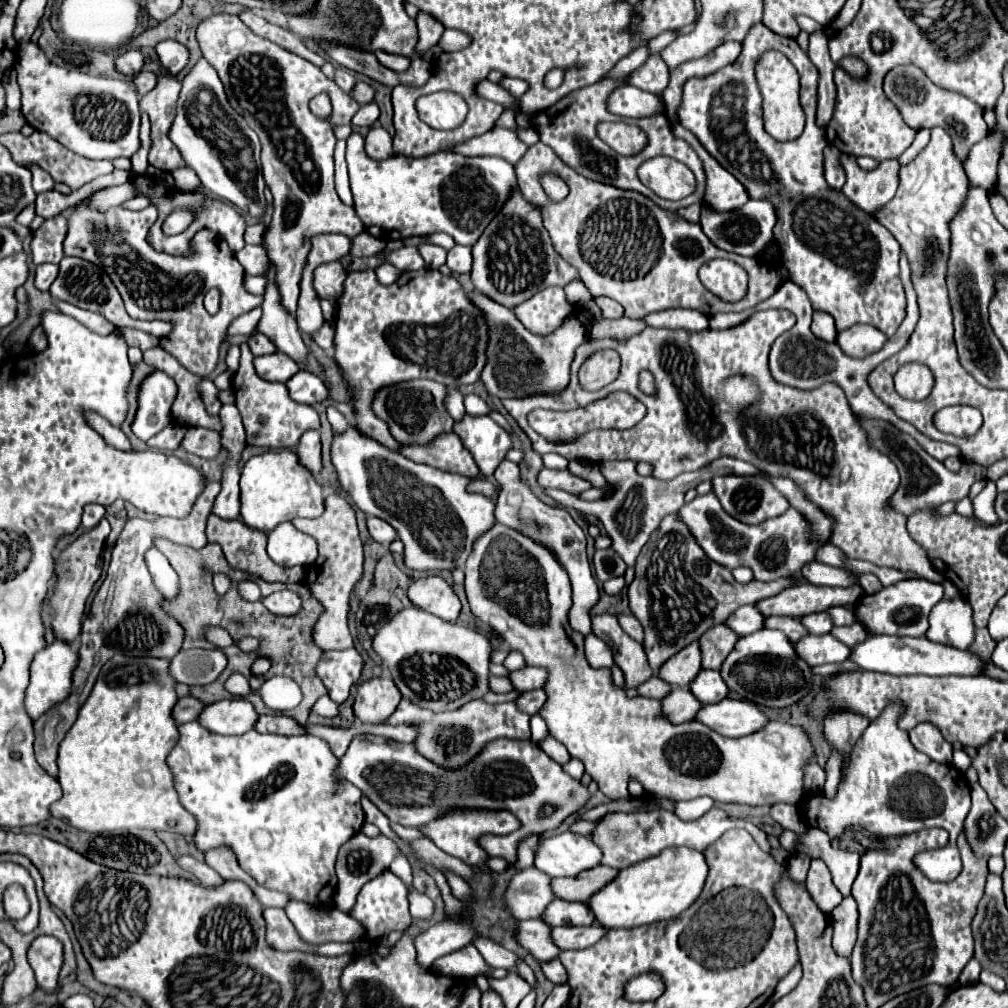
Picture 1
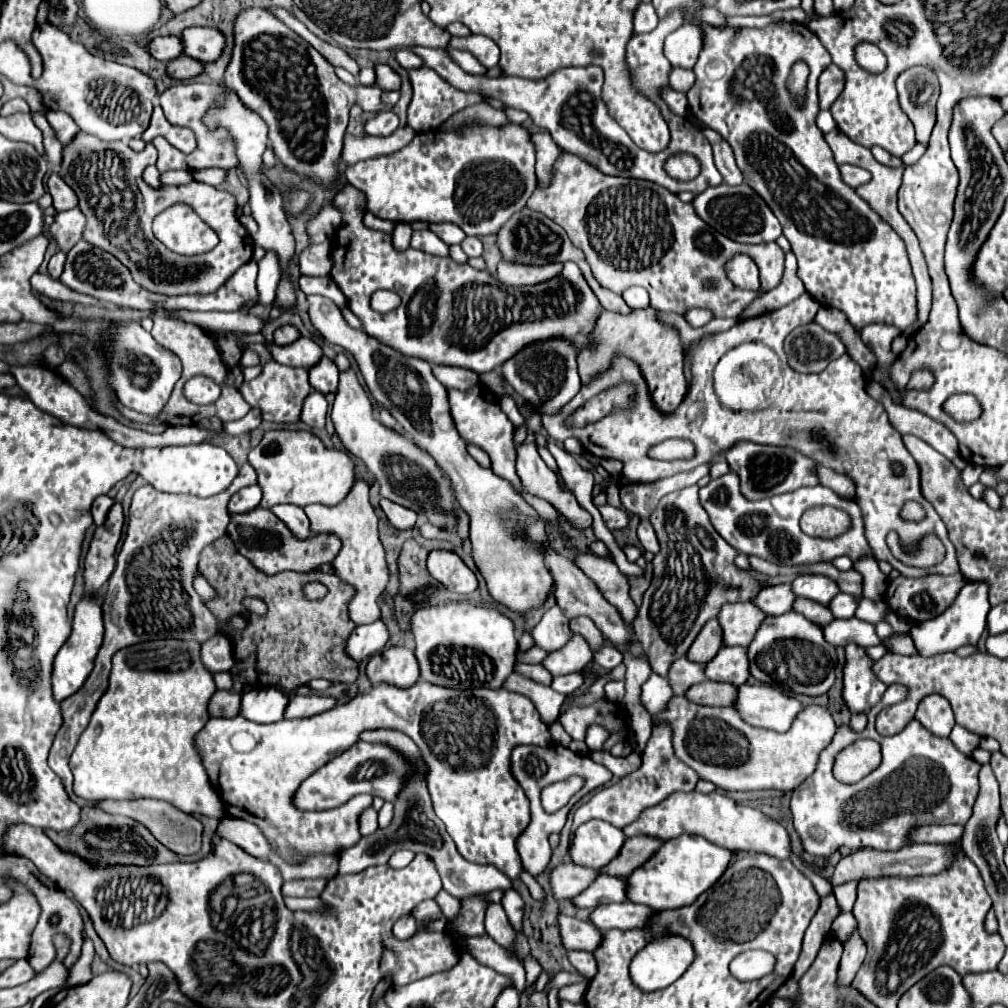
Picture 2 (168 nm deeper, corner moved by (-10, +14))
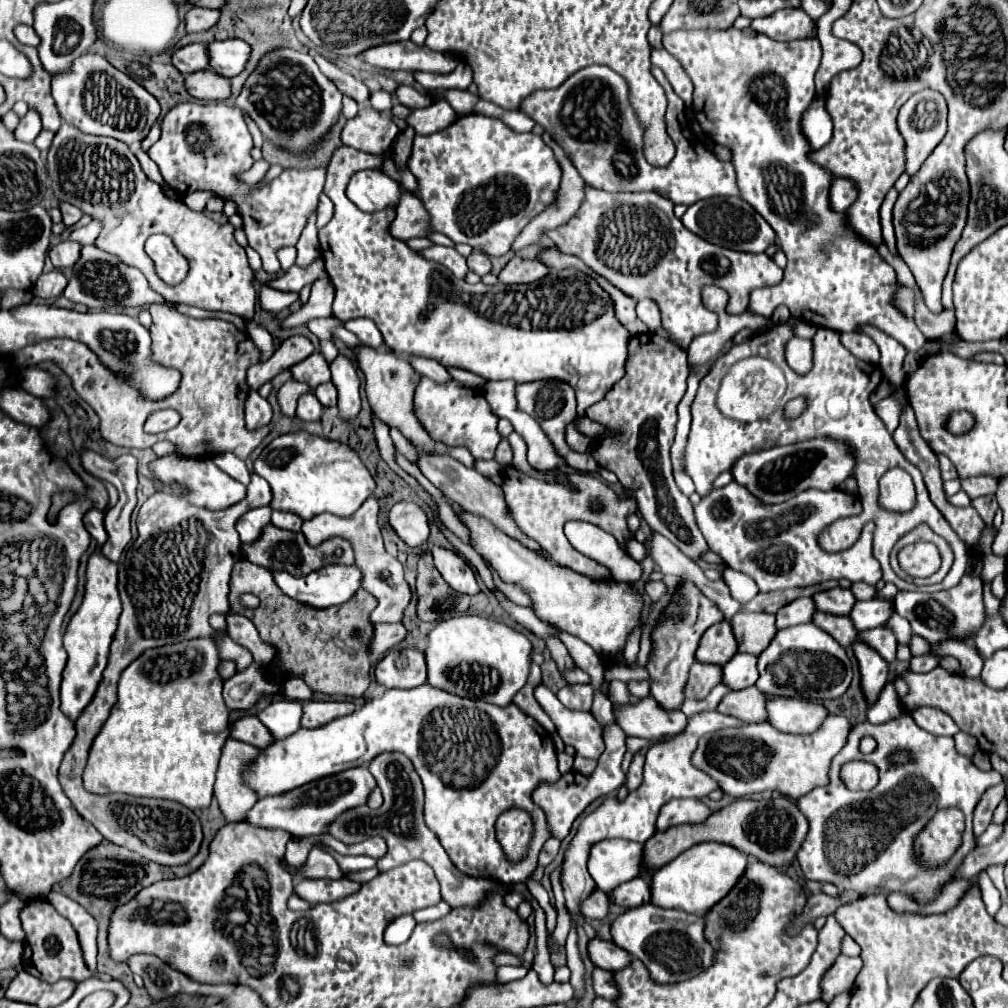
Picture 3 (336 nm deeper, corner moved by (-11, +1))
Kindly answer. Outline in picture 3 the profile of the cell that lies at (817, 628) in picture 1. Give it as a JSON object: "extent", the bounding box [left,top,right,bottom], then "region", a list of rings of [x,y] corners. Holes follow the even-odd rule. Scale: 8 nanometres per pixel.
{"extent":[851,599,893,631],"region":[[[869,599],[857,601],[855,611],[851,611],[851,619],[859,631],[867,631],[873,627],[883,627],[893,615],[893,601],[889,599]]]}

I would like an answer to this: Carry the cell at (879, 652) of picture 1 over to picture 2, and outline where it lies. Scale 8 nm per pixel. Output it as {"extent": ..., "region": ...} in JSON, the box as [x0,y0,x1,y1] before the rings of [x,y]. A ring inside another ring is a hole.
{"extent":[882,632,918,656],"region":[[[894,632],[894,634],[892,634],[890,638],[886,638],[882,644],[884,644],[886,650],[892,652],[892,654],[918,656],[918,648],[916,648],[916,644],[914,644],[914,640],[912,640],[910,634],[896,634],[896,632]]]}

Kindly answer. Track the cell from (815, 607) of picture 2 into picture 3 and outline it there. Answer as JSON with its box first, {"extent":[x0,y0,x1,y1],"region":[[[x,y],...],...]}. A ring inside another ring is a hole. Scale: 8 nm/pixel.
{"extent":[813,611,859,647],"region":[[[819,611],[819,613],[815,613],[813,623],[823,627],[829,635],[833,635],[837,639],[837,643],[843,647],[851,647],[855,643],[855,639],[859,637],[859,631],[855,629],[851,617],[837,617],[837,615]]]}

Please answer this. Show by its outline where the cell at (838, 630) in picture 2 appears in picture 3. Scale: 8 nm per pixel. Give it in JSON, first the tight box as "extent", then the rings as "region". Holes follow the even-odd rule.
{"extent":[859,627,897,663],"region":[[[877,627],[871,631],[863,631],[859,635],[859,639],[867,639],[867,643],[871,643],[871,647],[875,647],[875,651],[879,651],[879,655],[883,655],[889,663],[895,661],[895,653],[897,653],[897,639],[895,633],[889,627]]]}

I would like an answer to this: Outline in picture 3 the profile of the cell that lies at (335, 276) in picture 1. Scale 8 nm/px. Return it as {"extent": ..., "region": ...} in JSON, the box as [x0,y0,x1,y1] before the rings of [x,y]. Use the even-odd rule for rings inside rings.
{"extent":[265,261,327,293],"region":[[[313,261],[313,265],[307,267],[307,269],[301,269],[301,267],[293,265],[281,277],[265,281],[265,285],[273,287],[277,291],[295,291],[295,293],[299,293],[307,283],[315,283],[317,279],[323,279],[323,277],[327,277],[325,263],[323,261]]]}

